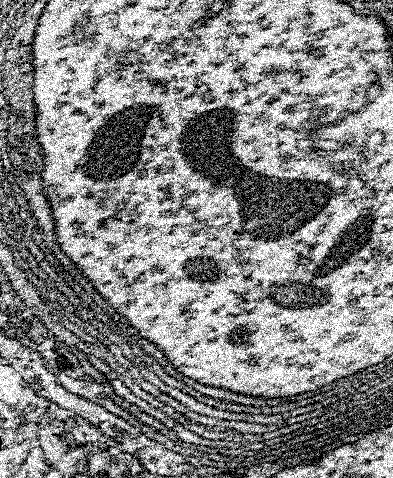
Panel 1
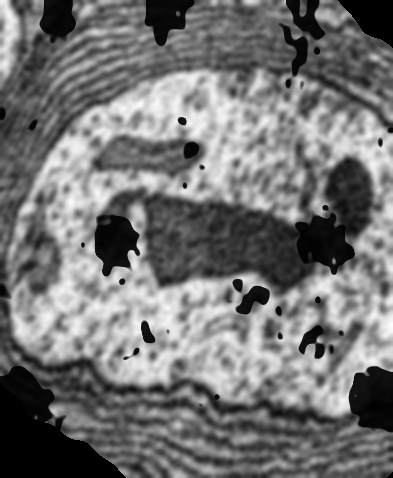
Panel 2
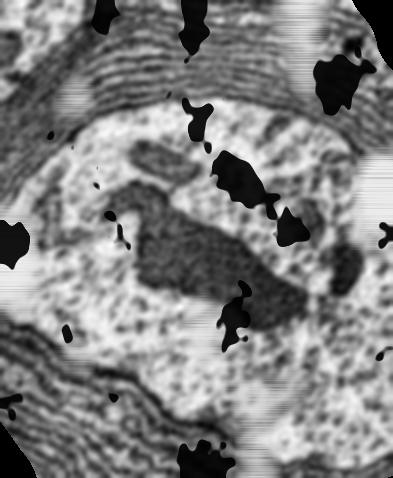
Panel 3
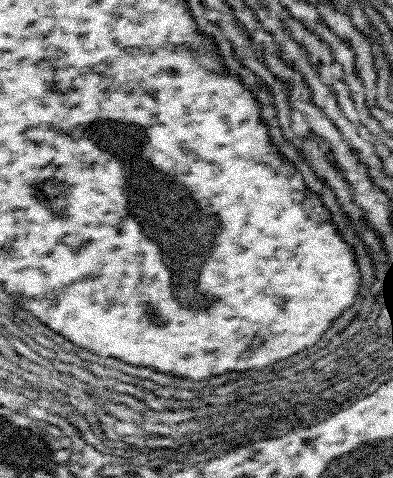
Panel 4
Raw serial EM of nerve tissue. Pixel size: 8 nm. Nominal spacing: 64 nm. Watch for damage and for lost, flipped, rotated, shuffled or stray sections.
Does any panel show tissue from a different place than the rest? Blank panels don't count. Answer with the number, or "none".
none

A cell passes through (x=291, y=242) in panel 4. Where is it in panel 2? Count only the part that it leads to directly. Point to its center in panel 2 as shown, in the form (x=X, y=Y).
(x=155, y=214)

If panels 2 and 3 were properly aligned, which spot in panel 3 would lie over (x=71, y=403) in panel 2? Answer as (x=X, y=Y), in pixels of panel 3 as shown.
(x=12, y=376)

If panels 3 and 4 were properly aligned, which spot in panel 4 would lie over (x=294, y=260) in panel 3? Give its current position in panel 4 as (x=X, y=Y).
(x=86, y=168)

